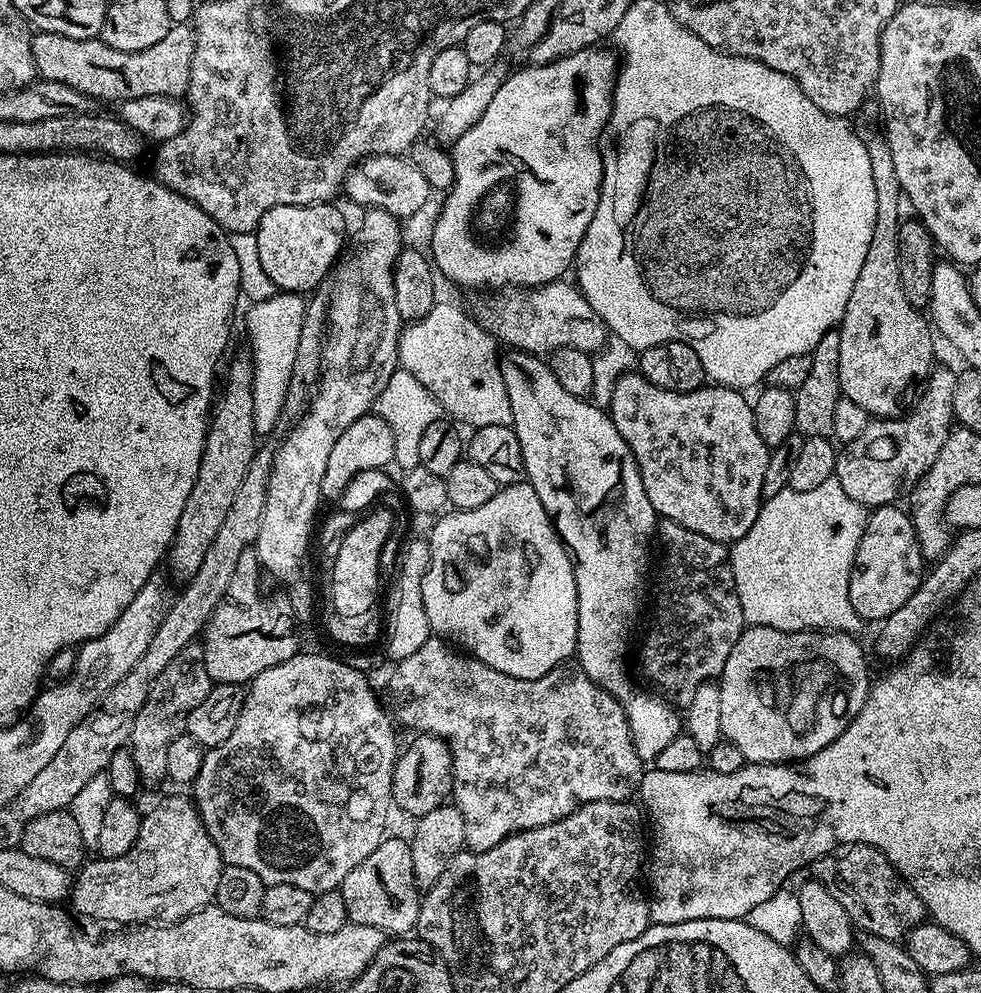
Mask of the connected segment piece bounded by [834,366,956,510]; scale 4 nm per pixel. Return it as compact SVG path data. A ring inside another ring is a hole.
M933 367L931 376L923 385L924 393L916 404L913 412L905 411L895 418L869 419L866 430L854 438L854 442L843 445L836 454L836 474L834 479L840 483L842 490L854 498L854 502L871 510L880 508L883 504L896 504L905 494L912 491L918 481L928 473L938 450L942 450L942 442L946 442L949 432L954 427L954 382L956 372L953 369Z

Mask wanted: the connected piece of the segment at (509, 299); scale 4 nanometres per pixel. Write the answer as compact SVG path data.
M561 278L539 286L508 286L503 290L493 291L488 294L492 296L477 302L474 319L501 345L508 344L504 346L512 350L531 352L533 356L544 358L557 352L559 348L573 348L589 354L599 353L609 339L609 330L599 314L590 306L590 302L586 302L586 298L575 283L568 281L567 284L566 281L567 279Z

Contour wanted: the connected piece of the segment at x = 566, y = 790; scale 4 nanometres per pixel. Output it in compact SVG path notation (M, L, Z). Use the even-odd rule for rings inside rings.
M433 638L426 642L426 646L421 646L414 654L410 654L410 658L402 658L393 668L396 669L393 670L392 677L388 680L388 688L392 691L390 708L395 719L401 725L404 723L406 727L413 728L411 730L413 733L437 736L448 743L448 749L452 755L452 795L450 800L462 814L462 822L466 828L464 843L471 851L485 852L498 846L498 842L510 838L516 832L534 830L538 826L558 822L562 818L566 818L566 814L578 810L584 804L603 800L631 801L639 793L640 780L644 777L646 768L638 758L638 750L634 750L634 742L624 707L610 693L597 686L579 666L561 666L550 670L550 674L542 674L542 678L533 680L510 678L510 674L502 674L502 670L494 670L494 666L486 666L486 662L477 660L474 656L461 654L451 643L440 638Z

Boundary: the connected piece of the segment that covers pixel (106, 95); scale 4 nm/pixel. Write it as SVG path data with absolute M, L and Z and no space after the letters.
M186 23L173 24L171 30L166 33L166 38L162 38L162 42L150 46L150 50L138 50L137 52L114 50L114 46L106 46L99 38L83 40L82 38L66 38L66 34L37 31L32 38L32 53L34 54L34 66L43 79L66 82L66 86L74 86L74 90L91 96L96 102L100 100L123 102L143 96L183 97L188 91L190 64L194 58L195 45L193 25Z

